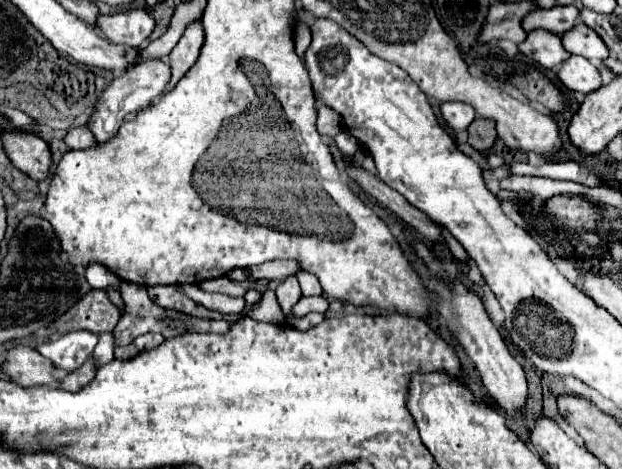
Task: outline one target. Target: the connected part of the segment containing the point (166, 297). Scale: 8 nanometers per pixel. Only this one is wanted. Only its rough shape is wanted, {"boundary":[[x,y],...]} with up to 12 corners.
{"boundary":[[179,285],[149,287],[157,305],[203,319],[227,319],[187,297]]}

